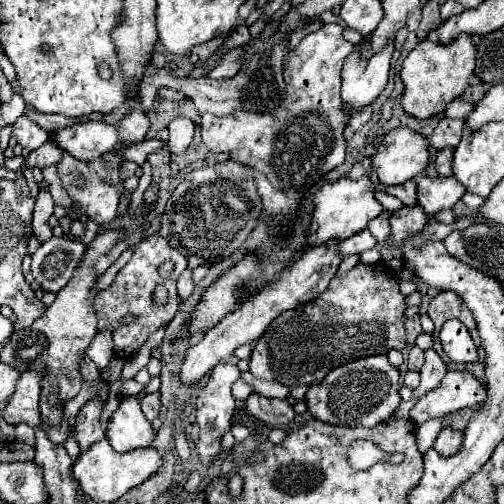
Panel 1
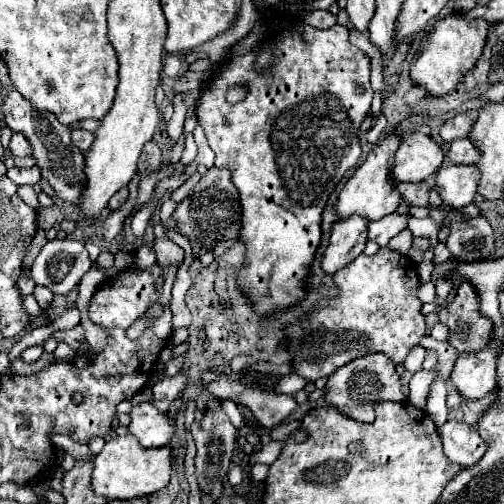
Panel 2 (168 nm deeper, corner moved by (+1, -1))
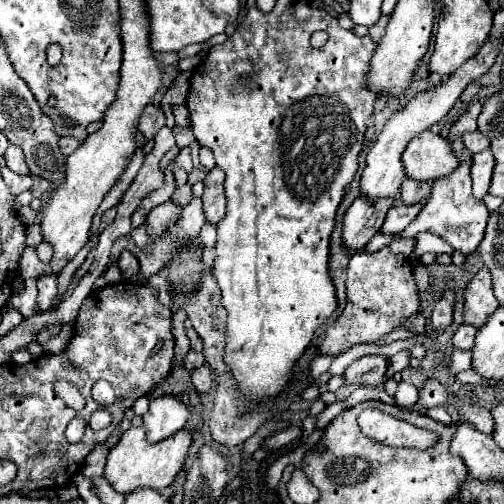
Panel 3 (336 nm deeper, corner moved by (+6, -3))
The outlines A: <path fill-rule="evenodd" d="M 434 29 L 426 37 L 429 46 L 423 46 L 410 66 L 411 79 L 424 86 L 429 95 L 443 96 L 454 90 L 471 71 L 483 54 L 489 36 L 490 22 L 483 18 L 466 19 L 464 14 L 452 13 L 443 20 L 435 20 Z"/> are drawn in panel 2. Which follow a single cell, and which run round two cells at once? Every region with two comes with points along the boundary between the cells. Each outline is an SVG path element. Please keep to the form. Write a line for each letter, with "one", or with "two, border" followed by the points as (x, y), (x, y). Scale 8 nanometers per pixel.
A: one

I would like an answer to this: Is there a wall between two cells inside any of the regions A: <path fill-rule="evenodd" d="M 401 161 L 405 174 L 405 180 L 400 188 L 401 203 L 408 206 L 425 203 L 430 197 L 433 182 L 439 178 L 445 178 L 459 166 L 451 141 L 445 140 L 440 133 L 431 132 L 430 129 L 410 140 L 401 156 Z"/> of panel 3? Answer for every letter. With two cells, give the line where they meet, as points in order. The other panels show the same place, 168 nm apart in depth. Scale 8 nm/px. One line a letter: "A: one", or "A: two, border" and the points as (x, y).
A: two, border (405, 177), (418, 181), (430, 180), (432, 182)

